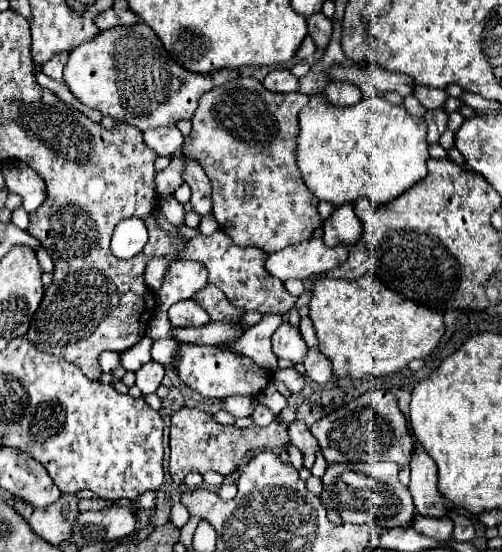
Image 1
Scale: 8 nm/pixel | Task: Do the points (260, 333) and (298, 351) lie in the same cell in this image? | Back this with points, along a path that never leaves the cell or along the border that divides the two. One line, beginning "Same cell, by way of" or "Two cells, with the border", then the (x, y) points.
Two cells, with the border (278, 359), (277, 356), (275, 356), (275, 353), (272, 349), (272, 337), (275, 333), (275, 330), (277, 330), (277, 328), (286, 319)

